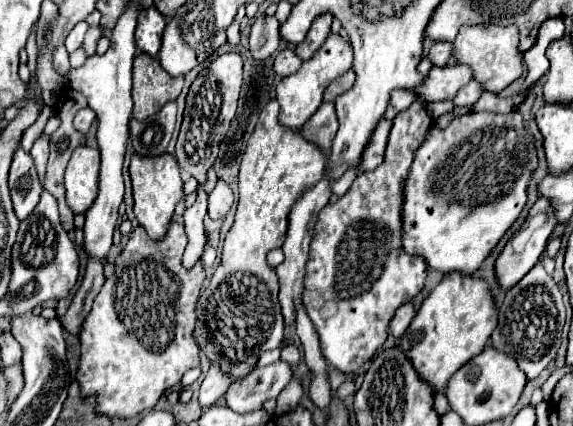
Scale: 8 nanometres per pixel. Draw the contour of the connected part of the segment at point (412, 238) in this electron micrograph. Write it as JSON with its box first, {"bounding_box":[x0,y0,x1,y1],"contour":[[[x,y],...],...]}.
{"bounding_box":[402,110,538,274],"contour":[[[518,110],[510,114],[470,112],[452,118],[446,128],[430,128],[424,144],[414,152],[408,178],[404,182],[402,204],[402,248],[410,256],[422,256],[426,264],[440,272],[472,274],[480,268],[504,232],[520,216],[526,204],[526,184],[538,166],[532,134],[524,128]]]}

